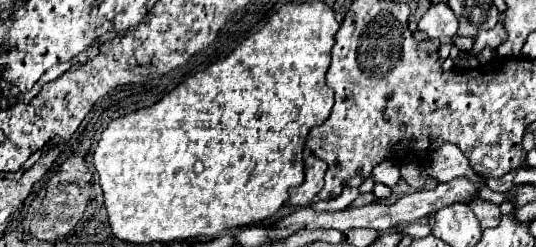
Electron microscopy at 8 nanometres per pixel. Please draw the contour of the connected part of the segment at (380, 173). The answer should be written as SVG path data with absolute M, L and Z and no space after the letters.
M390 159L378 163L378 165L374 167L372 175L374 175L374 179L376 179L378 183L384 183L384 185L388 185L388 187L394 187L394 185L400 181L400 169L398 169L398 165L396 165L394 161L390 161Z

